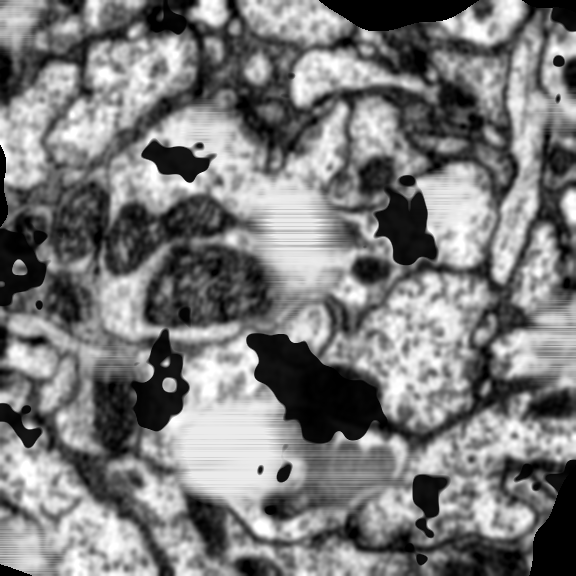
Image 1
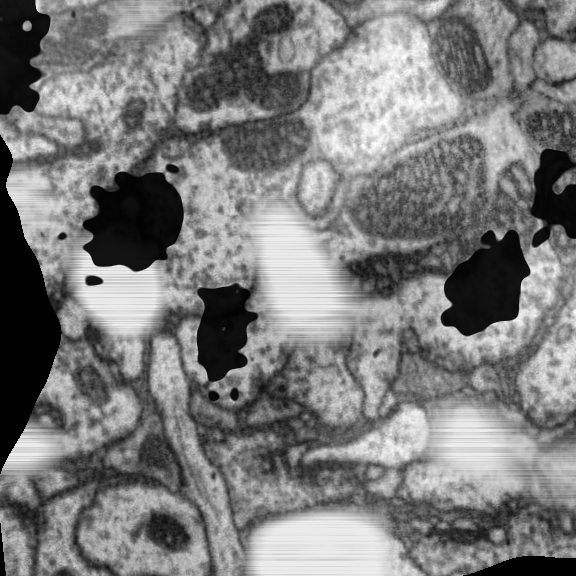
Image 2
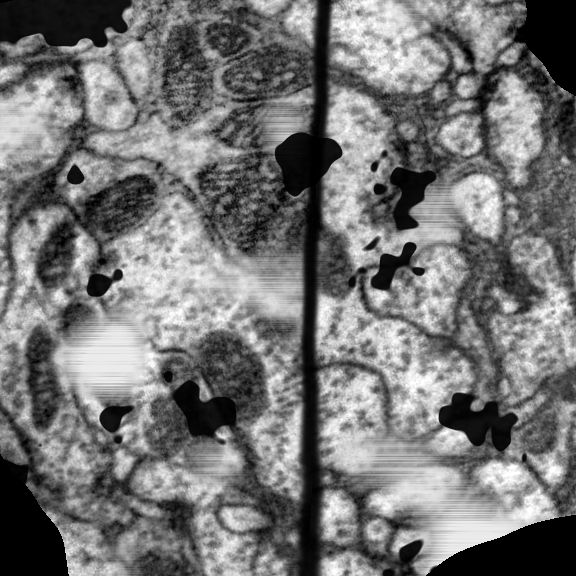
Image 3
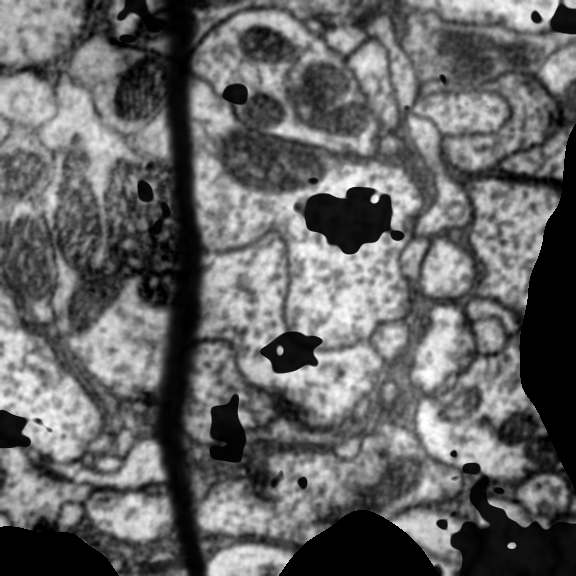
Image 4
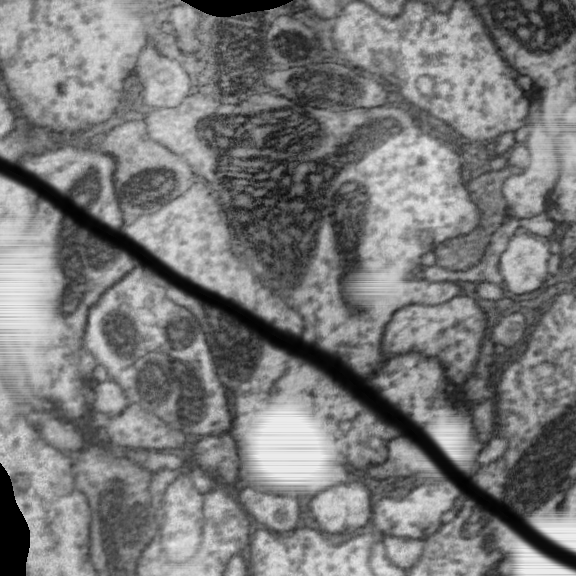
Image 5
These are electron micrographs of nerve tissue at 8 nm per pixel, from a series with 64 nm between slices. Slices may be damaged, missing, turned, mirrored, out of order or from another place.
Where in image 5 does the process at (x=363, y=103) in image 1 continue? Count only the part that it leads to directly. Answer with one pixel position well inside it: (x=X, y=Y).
(x=455, y=330)

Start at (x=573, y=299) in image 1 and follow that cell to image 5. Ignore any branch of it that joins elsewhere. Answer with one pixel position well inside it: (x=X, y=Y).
(x=406, y=553)

